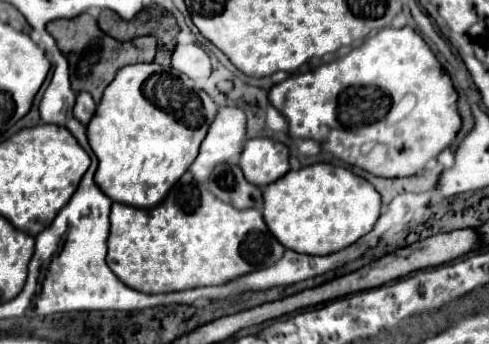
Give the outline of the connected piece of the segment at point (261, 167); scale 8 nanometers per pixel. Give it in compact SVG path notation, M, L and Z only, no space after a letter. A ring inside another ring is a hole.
M249 139L239 167L251 183L267 187L289 171L289 149L275 139Z

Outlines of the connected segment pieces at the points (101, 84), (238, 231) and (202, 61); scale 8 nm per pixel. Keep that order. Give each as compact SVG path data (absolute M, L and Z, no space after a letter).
M83 13L79 17L73 19L57 19L51 21L47 25L47 31L55 37L59 49L63 51L63 55L69 61L71 67L71 85L75 93L87 91L91 93L91 97L99 103L101 95L105 91L105 87L115 79L115 73L125 67L125 65L133 65L133 63L153 63L155 53L157 53L157 37L147 35L147 37L137 37L133 41L117 41L109 35L105 35L97 21L89 15Z
M189 171L171 189L169 197L153 209L137 209L123 203L113 203L111 207L111 235L109 235L107 265L125 285L141 293L157 295L157 293L195 289L195 287L225 285L251 271L271 267L283 257L283 253L285 247L273 235L269 235L269 229L259 209L239 211L223 203L203 183L195 183Z
M179 43L173 51L171 65L191 79L207 79L211 75L211 59L207 51L195 43Z

